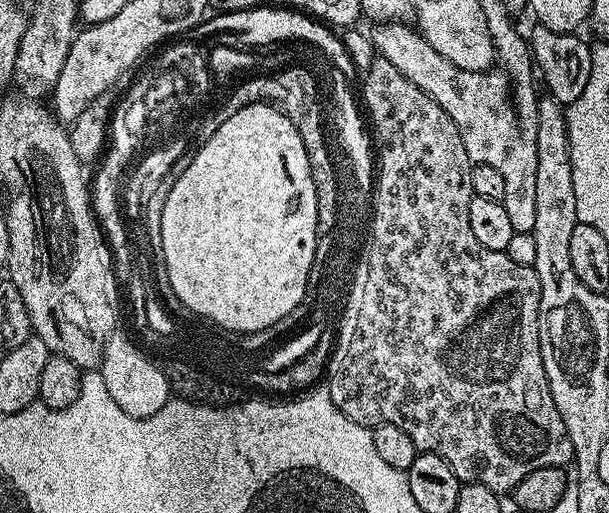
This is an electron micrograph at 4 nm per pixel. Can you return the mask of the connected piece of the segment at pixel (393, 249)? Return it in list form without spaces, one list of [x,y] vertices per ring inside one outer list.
[[[382,56],[376,57],[374,66],[366,71],[363,82],[363,102],[361,98],[361,106],[371,117],[369,126],[375,129],[375,146],[379,149],[379,166],[377,162],[377,174],[379,170],[379,179],[375,178],[373,189],[379,193],[379,215],[375,218],[375,246],[371,246],[371,262],[367,262],[367,266],[363,266],[363,274],[359,274],[359,286],[355,286],[355,295],[351,298],[351,314],[347,314],[347,324],[342,327],[341,336],[334,339],[333,349],[331,352],[331,361],[327,364],[327,372],[325,375],[325,389],[329,392],[329,396],[333,400],[333,404],[345,416],[349,416],[349,420],[353,420],[357,424],[374,428],[383,422],[385,424],[393,424],[396,428],[402,428],[405,433],[413,439],[413,444],[421,452],[436,454],[441,456],[441,460],[445,460],[445,464],[449,464],[449,468],[453,468],[453,472],[459,477],[460,483],[476,482],[485,488],[494,490],[496,494],[503,496],[505,492],[514,491],[517,484],[521,484],[521,480],[525,480],[525,476],[529,476],[529,472],[537,472],[537,468],[545,468],[546,466],[566,467],[574,459],[575,449],[569,440],[569,432],[565,428],[565,420],[561,420],[561,412],[557,412],[557,404],[553,404],[553,396],[549,388],[549,380],[545,376],[545,364],[541,356],[541,348],[539,347],[539,297],[541,296],[541,284],[534,266],[522,266],[521,264],[513,264],[513,260],[509,260],[506,252],[501,250],[490,250],[489,248],[481,248],[481,244],[477,244],[477,236],[473,236],[473,228],[469,228],[469,204],[473,197],[473,184],[471,183],[471,168],[473,165],[473,154],[465,148],[465,144],[459,135],[457,124],[453,124],[453,120],[445,113],[442,108],[433,101],[425,92],[421,92],[421,88],[417,84],[410,82],[405,76],[401,76],[401,72],[397,72],[397,68],[393,68],[393,64],[389,64],[389,60]]]

